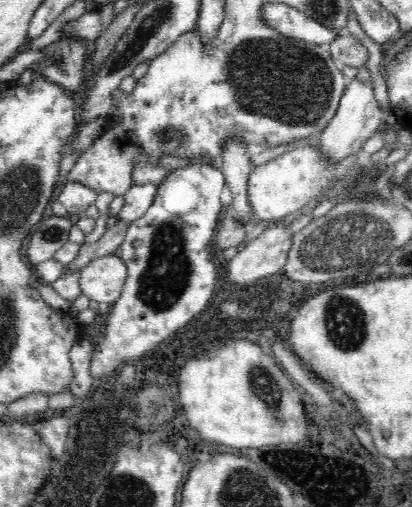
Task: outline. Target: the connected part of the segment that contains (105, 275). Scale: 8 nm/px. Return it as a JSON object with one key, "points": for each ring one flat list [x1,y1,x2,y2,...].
{"points":[[119,253,103,255,79,270,79,286,84,296,97,303,114,304,127,280,127,265]]}

